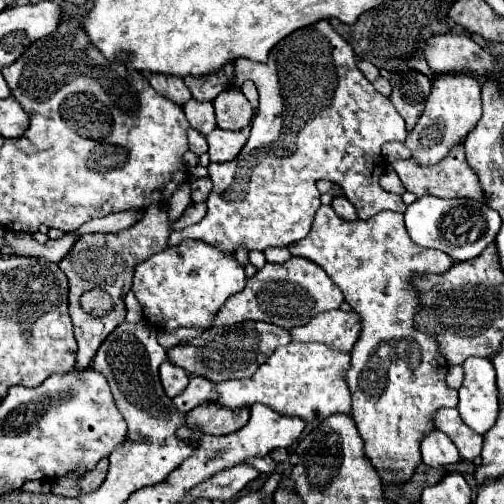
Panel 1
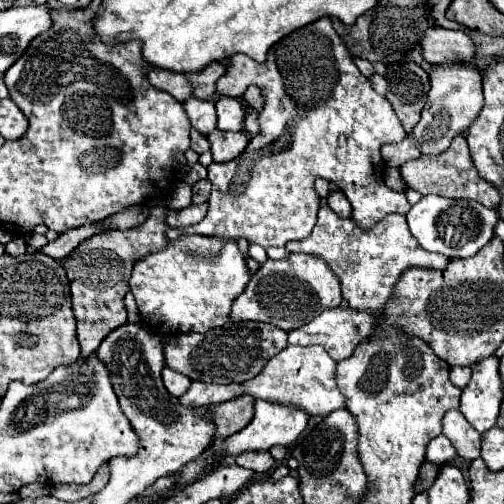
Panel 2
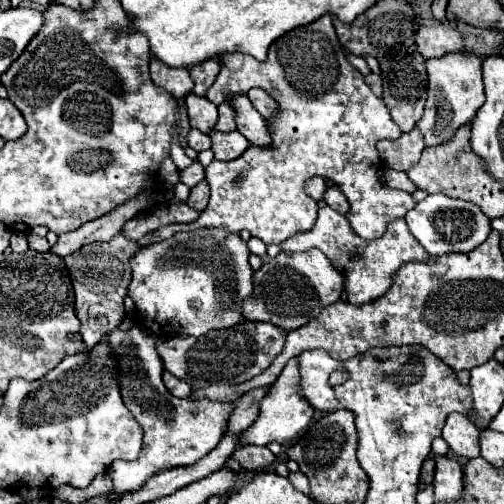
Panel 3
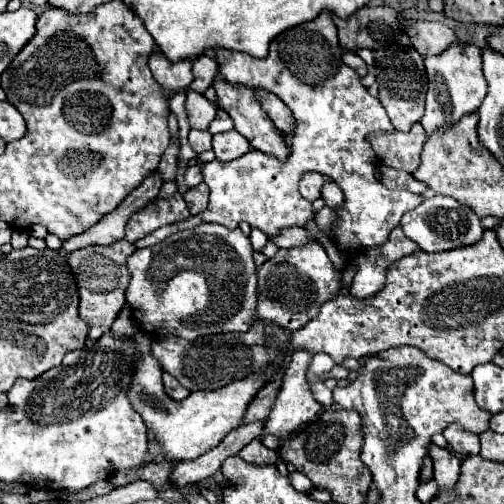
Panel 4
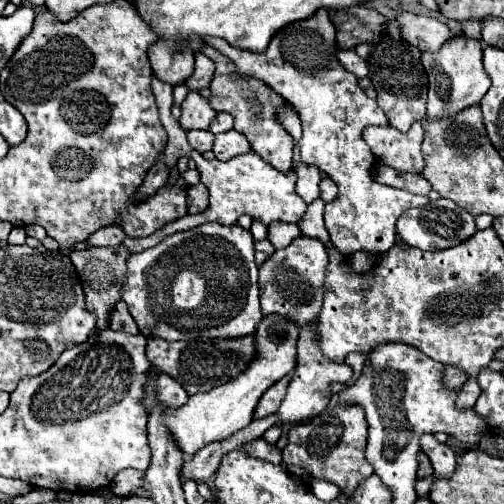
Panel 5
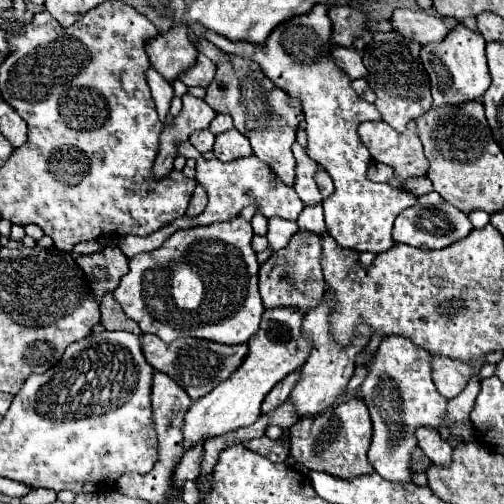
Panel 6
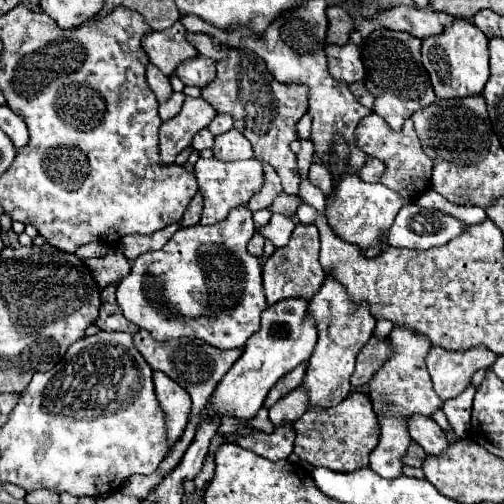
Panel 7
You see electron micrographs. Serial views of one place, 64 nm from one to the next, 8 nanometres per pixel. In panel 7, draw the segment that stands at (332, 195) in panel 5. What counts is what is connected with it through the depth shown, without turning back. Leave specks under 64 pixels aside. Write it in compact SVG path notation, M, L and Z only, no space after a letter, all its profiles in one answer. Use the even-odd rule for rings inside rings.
M314 162L314 164L310 166L310 180L312 180L312 184L316 184L326 196L332 194L332 190L334 190L334 180L332 180L332 174L330 174L328 166L324 166L324 164L320 164L320 162Z

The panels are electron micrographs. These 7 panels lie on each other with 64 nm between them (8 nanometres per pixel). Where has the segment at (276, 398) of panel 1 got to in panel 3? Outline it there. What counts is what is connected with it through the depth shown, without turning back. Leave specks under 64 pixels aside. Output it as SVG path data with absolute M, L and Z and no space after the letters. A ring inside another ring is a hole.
M322 348L304 350L294 358L298 360L298 368L300 368L298 388L302 398L318 412L338 410L340 402L328 380L334 370L342 369L342 362L332 360L330 354Z

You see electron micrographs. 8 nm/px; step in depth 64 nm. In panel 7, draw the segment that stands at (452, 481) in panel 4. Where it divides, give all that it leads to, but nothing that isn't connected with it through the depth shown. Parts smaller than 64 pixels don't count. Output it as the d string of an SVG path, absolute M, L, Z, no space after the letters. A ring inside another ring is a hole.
M416 416L416 420L412 420L410 432L412 440L418 442L428 456L440 456L448 448L446 436L434 420L424 420L424 416Z

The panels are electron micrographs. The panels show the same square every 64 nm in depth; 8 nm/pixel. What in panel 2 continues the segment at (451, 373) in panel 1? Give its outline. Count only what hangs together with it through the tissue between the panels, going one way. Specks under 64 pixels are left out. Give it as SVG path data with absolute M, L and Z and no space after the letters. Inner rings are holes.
M462 366L450 368L450 382L452 384L462 386L462 384L468 384L468 380L470 380L470 368L462 368Z

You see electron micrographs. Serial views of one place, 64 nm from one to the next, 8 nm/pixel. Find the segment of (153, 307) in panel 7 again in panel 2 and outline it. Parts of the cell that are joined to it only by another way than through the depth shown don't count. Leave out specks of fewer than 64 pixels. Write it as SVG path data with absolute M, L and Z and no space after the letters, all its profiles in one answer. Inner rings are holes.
M182 236L182 240L170 240L166 250L152 252L136 262L130 278L130 292L136 298L142 320L160 334L174 332L208 332L210 328L224 326L232 300L244 292L250 280L246 258L238 250L238 244L224 244L216 238L206 236Z

